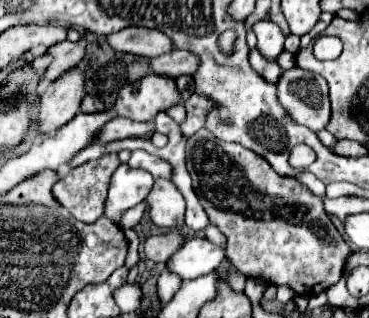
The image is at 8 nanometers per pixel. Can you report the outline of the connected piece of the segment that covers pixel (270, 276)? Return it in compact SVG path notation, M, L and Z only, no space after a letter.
M210 131L188 137L186 167L210 223L228 239L230 263L246 277L288 285L298 295L322 293L342 277L350 247L332 225L322 199L310 189L278 175L250 149L218 141Z

